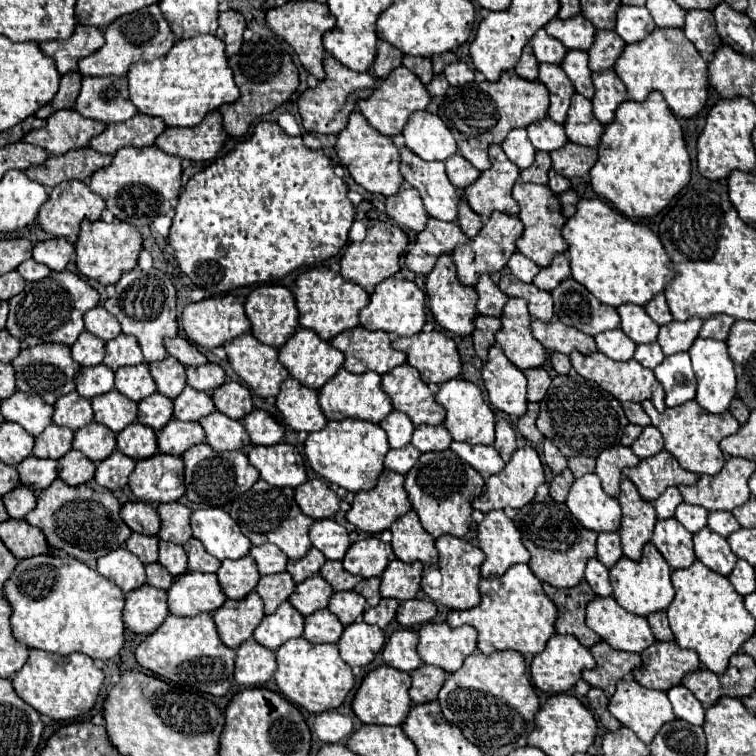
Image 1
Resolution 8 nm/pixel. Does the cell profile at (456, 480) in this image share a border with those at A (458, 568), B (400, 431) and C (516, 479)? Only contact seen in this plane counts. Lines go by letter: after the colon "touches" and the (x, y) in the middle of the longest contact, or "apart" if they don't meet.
A: touches (450, 534)
B: apart
C: touches (478, 495)

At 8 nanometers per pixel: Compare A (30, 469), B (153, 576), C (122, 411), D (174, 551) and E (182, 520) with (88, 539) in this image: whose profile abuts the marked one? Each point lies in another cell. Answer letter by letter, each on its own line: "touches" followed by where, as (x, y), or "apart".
A: touches (49, 484)
B: apart
C: apart
D: apart
E: apart

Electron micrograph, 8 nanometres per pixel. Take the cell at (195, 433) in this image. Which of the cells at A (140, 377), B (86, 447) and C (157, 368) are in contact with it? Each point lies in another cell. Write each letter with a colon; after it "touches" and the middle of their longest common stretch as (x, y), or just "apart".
A: apart
B: apart
C: apart

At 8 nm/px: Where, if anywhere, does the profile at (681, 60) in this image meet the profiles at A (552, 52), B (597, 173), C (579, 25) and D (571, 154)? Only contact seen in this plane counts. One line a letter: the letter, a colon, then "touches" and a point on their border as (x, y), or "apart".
A: apart
B: touches (664, 100)
C: apart
D: apart

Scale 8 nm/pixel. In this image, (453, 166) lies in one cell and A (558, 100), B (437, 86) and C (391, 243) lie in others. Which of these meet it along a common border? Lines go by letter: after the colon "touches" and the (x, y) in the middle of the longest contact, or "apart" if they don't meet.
A: apart
B: apart
C: apart

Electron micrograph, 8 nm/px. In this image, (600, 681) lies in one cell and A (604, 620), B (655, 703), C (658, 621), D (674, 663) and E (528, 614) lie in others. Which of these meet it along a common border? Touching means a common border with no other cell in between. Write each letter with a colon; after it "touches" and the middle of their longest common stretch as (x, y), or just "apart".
A: touches (618, 649)
B: touches (616, 684)
C: apart
D: touches (639, 664)
E: apart

